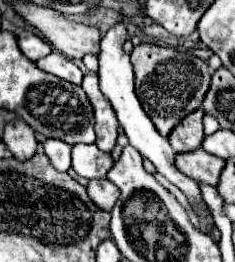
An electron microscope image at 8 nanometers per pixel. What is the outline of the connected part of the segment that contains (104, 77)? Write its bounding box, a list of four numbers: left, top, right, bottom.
[98,23,214,227]

